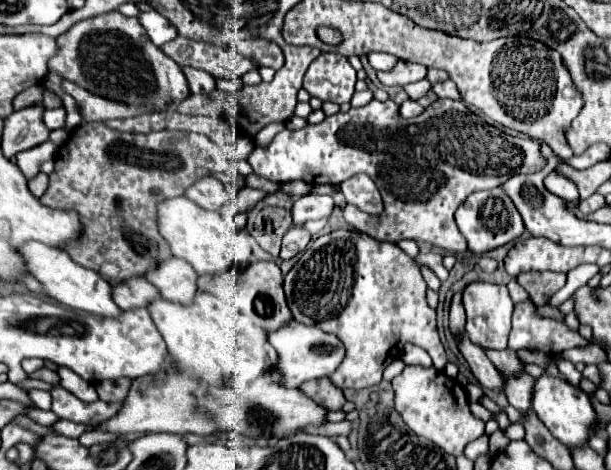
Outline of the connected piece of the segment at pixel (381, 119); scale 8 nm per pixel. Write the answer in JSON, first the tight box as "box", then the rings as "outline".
{"box":[247,98,527,254],"outline":[[[437,98],[431,106],[427,106],[415,118],[401,118],[397,104],[393,100],[381,102],[371,100],[361,108],[351,108],[349,112],[337,112],[327,116],[319,124],[307,124],[301,130],[283,130],[279,132],[269,148],[255,146],[251,156],[247,158],[253,172],[269,178],[273,182],[289,182],[303,180],[307,184],[341,184],[345,178],[351,178],[359,172],[365,172],[379,188],[385,210],[379,216],[369,216],[359,208],[351,206],[351,212],[343,212],[347,224],[359,232],[365,232],[377,240],[399,242],[403,238],[413,238],[417,242],[435,244],[451,254],[467,252],[467,242],[461,236],[453,214],[457,206],[477,190],[501,186],[509,176],[525,172],[527,166],[513,160],[513,136],[505,134],[501,128],[487,124],[479,114],[471,112],[465,102],[451,98]]]}

